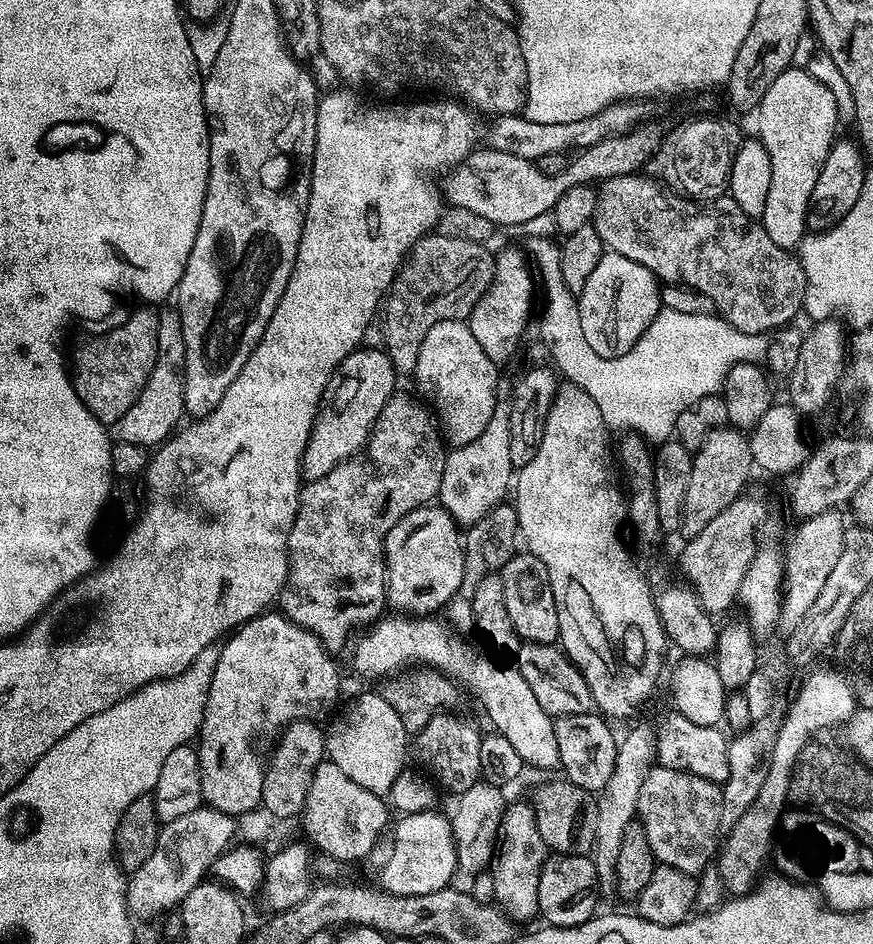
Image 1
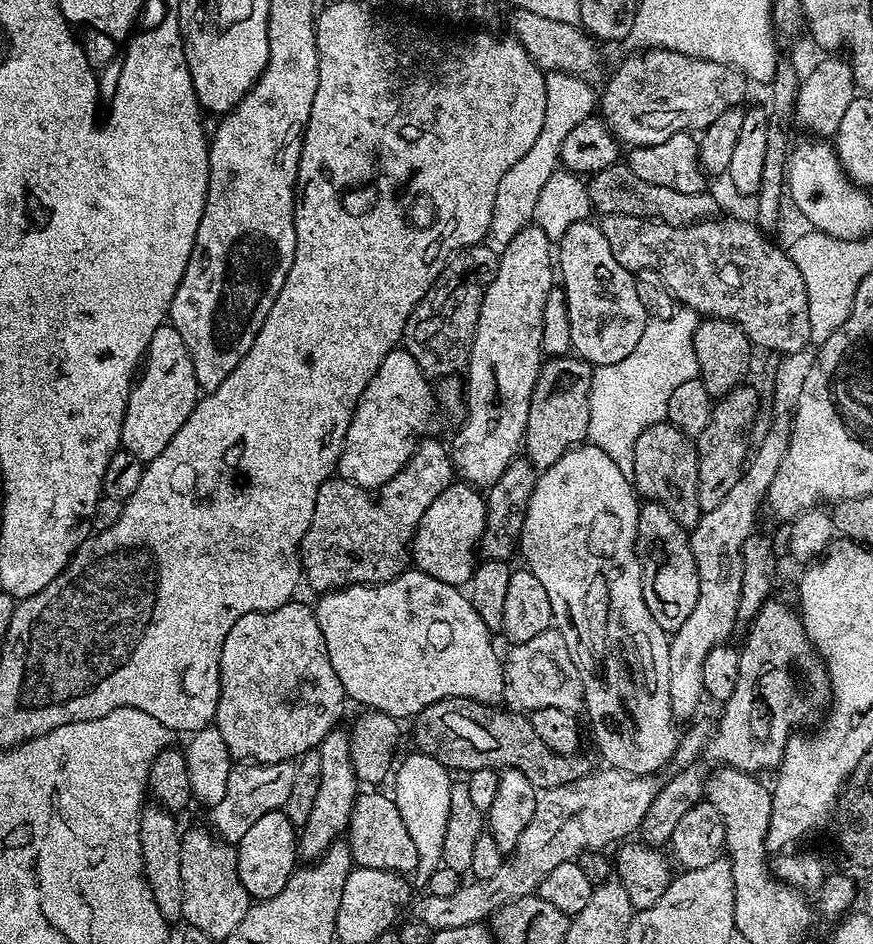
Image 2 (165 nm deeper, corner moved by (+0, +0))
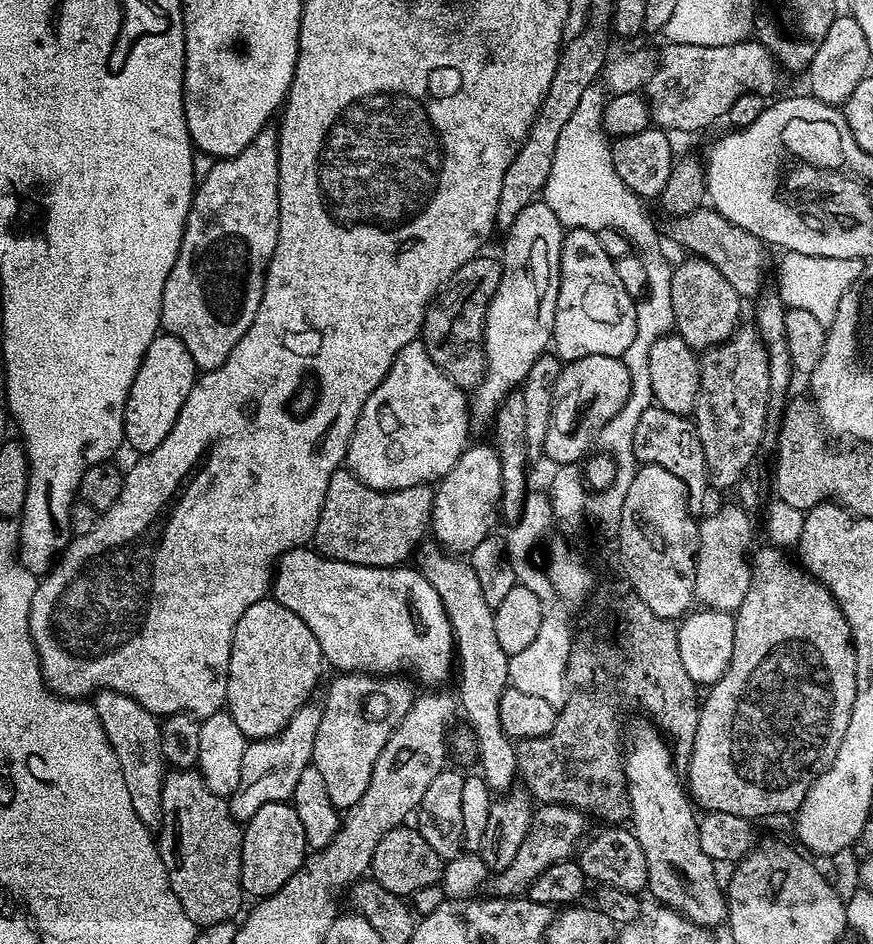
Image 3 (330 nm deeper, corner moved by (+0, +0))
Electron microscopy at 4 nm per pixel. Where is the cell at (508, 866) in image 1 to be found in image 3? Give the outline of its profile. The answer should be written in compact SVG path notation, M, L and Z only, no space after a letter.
M424 542L419 545L414 556L414 564L421 574L438 590L438 598L442 598L442 604L448 614L448 620L452 624L452 636L456 639L456 653L458 655L458 672L460 668L460 692L458 691L458 704L468 715L467 727L476 734L478 745L478 764L481 764L482 775L488 787L493 793L504 794L517 783L518 769L516 767L516 744L505 734L500 725L500 703L507 688L508 682L508 655L498 643L498 633L494 630L494 610L490 602L486 602L486 594L482 585L478 582L478 574L474 574L471 563L459 555L445 550L439 543Z

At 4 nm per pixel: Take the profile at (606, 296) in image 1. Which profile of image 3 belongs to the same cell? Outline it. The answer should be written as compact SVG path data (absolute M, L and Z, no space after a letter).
M585 228L571 229L564 237L560 255L560 290L558 306L554 314L554 330L552 331L554 351L561 361L586 358L590 354L623 357L630 342L634 342L636 306L637 301L626 292L621 279L618 278L616 261L610 254L606 254L606 250L602 250L599 235Z

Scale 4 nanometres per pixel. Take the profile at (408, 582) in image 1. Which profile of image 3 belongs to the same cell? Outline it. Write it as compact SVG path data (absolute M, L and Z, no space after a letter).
M469 443L464 453L454 462L454 466L435 485L434 506L432 507L432 523L430 532L447 551L453 554L470 554L482 538L493 535L492 528L498 524L498 509L500 506L500 495L502 494L502 462L500 453L491 443L476 444Z

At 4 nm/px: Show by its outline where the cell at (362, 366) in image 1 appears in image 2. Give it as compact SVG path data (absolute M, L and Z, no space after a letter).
M404 347L393 348L390 354L386 354L386 358L382 358L382 366L378 366L374 378L370 378L366 390L356 404L340 451L340 461L336 464L339 479L348 480L360 488L369 490L378 489L390 482L390 478L394 478L394 474L398 474L398 470L402 470L402 466L406 466L406 462L414 454L417 444L427 433L424 431L427 430L435 412L438 412L438 401L428 377Z

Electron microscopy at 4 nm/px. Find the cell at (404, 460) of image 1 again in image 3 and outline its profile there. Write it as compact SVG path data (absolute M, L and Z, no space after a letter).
M341 466L330 478L330 486L326 486L326 498L322 502L322 510L314 537L315 551L332 560L350 562L358 566L395 568L403 565L407 561L404 559L408 555L409 559L417 551L418 545L425 539L426 533L429 531L435 497L432 484L419 484L393 492L379 492L362 483L353 472L348 471L347 467Z

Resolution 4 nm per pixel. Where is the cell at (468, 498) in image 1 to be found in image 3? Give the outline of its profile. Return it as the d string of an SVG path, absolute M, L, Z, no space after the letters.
M540 198L526 206L526 210L522 210L522 214L518 214L518 218L514 220L514 226L506 230L505 236L508 237L504 240L504 256L502 255L504 273L490 302L484 323L486 370L482 382L470 396L470 412L475 419L477 416L480 420L491 421L500 408L500 403L510 392L517 391L523 385L526 374L530 374L530 366L534 366L536 359L549 351L554 330L554 314L558 306L560 255L565 235L566 229L562 222L558 222L558 214L554 214L554 210L550 210L550 206Z

